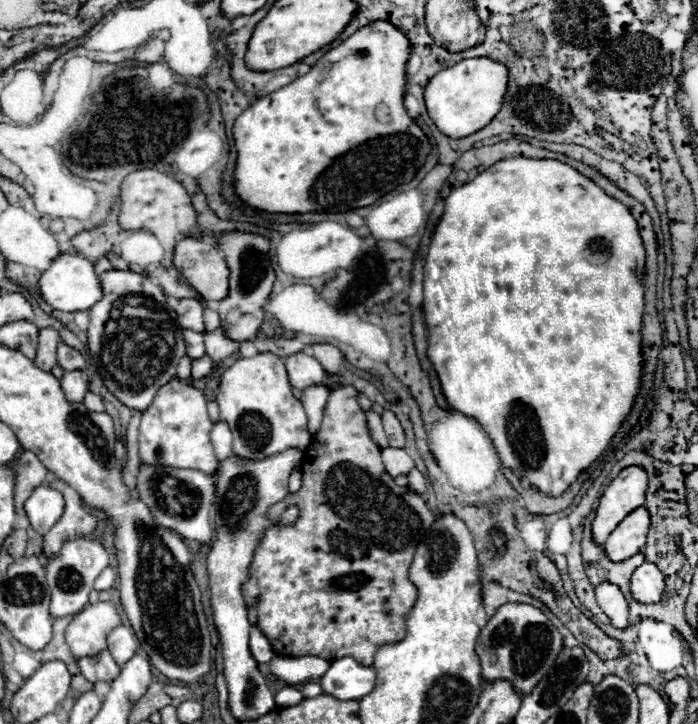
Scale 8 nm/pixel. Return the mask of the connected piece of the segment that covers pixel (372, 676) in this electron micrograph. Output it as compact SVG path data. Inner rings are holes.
M338 658L330 664L328 672L320 678L320 686L324 694L336 696L338 700L360 700L364 698L368 692L372 692L372 688L376 686L376 672L372 666L364 666L360 662L356 662L354 658Z

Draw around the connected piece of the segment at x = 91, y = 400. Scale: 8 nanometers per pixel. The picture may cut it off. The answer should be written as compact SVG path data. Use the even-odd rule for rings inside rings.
M86 392L86 398L84 398L84 404L88 410L94 410L94 412L104 412L104 404L102 404L102 398L94 392Z

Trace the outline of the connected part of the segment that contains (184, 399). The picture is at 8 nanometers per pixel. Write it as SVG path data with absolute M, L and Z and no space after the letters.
M172 378L160 392L156 392L154 402L142 414L140 432L138 432L138 448L140 460L148 466L170 466L170 468L198 468L202 472L216 472L218 458L214 454L210 442L212 420L206 410L206 396L194 384Z

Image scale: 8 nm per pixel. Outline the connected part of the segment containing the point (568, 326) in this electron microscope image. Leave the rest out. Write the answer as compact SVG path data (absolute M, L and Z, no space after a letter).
M510 156L508 160L500 160L500 164L492 164L492 168L480 172L480 176L476 176L468 184L462 184L462 186L454 188L450 192L450 196L446 198L446 208L444 208L444 214L440 218L440 224L436 226L436 232L434 232L434 238L432 238L432 244L430 244L430 252L428 252L428 258L426 258L426 266L424 266L424 302L422 302L422 306L424 306L426 326L428 326L428 334L430 334L430 338L428 338L428 344L430 344L428 346L428 358L432 360L434 368L440 376L442 392L444 392L448 404L454 410L476 418L480 422L480 426L488 432L488 436L492 438L492 444L494 444L494 448L500 456L500 462L506 468L510 468L516 476L528 478L532 482L532 486L536 486L538 490L542 490L546 494L560 496L576 480L576 476L584 468L588 468L602 454L602 450L608 446L608 442L612 440L612 436L616 434L616 430L620 428L622 420L626 418L626 414L630 412L630 408L634 404L634 398L636 398L638 388L640 388L640 374L642 374L640 326L642 326L642 312L644 312L644 286L642 286L644 264L646 264L646 250L644 250L644 244L640 240L638 224L636 224L636 220L632 220L632 214L628 212L628 208L624 208L624 204L620 204L618 200L612 200L612 196L608 196L602 188L592 184L592 180L588 180L586 176L580 176L580 172L576 172L576 168L572 168L572 166L568 166L560 160L548 160L548 158L536 160L536 158L526 158L526 156Z

